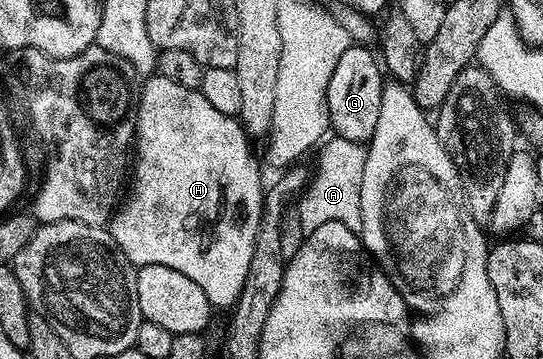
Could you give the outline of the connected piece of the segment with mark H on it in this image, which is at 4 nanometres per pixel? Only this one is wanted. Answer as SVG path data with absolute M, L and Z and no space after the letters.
M149 76L144 79L143 85L139 90L139 101L137 103L137 128L135 131L135 158L137 154L137 163L132 163L131 178L133 182L133 191L124 199L123 208L114 213L107 229L109 235L119 244L119 248L134 266L140 268L148 266L154 262L167 268L175 268L183 272L183 276L191 276L199 288L207 296L210 307L217 306L232 307L237 298L241 295L243 280L247 280L247 267L251 265L251 252L255 252L255 236L259 232L259 220L261 219L261 204L263 201L263 185L261 186L261 170L257 167L257 162L253 159L253 150L250 139L247 137L245 127L234 115L218 112L211 105L200 90L192 90L183 84L175 84L171 80L160 76Z

